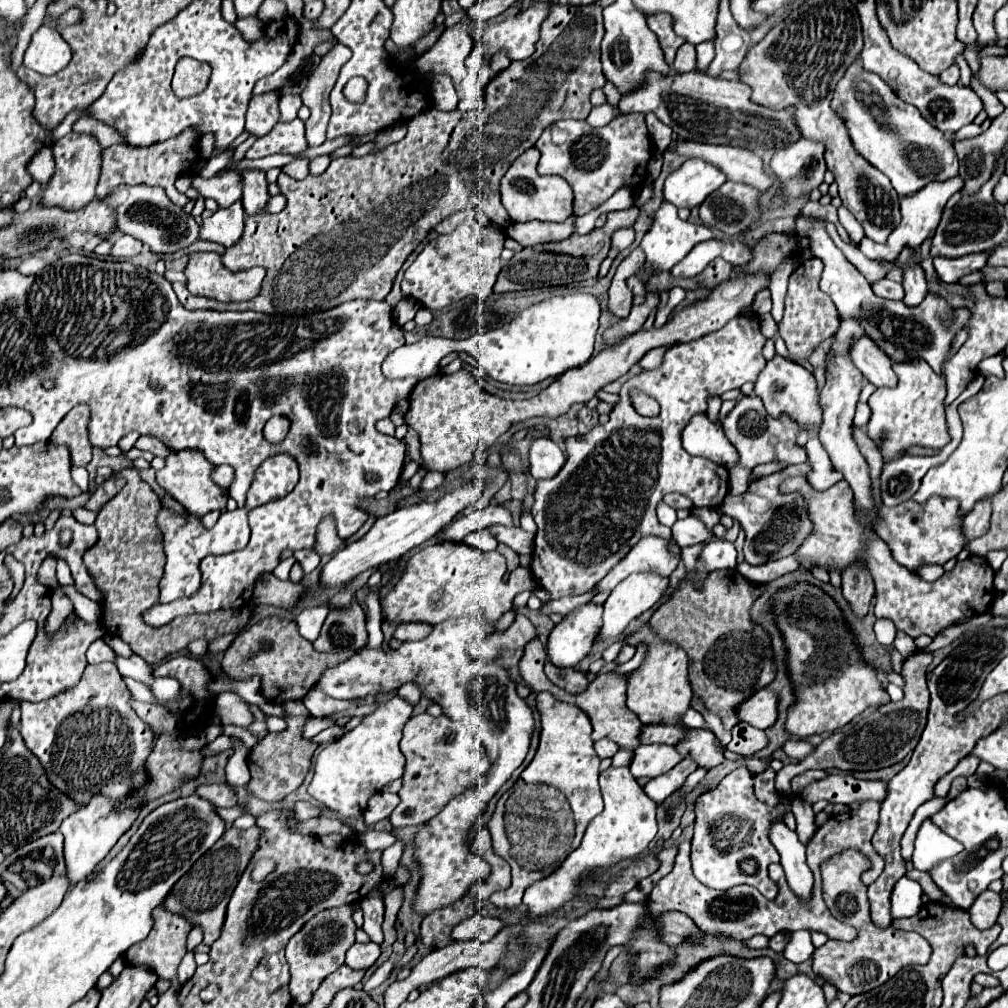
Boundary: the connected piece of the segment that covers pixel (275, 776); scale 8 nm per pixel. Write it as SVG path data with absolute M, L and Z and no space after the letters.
M289 702L283 706L287 712L287 728L283 732L269 732L263 736L249 752L247 766L251 772L251 780L245 786L247 792L259 800L265 802L279 802L293 790L297 790L309 772L311 766L311 756L317 750L319 744L315 744L311 738L303 738L303 726L309 720L309 710L305 708L303 702Z

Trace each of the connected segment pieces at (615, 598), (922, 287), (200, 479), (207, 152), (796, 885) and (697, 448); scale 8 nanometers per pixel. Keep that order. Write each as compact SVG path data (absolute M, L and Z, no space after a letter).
M633 574L609 594L603 604L603 626L595 640L613 640L623 636L627 624L649 610L667 590L667 578L657 574Z
M903 250L901 256L897 258L897 262L903 264L903 288L905 291L903 302L909 306L921 304L927 294L927 280L925 280L923 268L919 264L913 264L909 250Z
M181 450L181 452L171 452L165 460L165 466L157 472L157 484L165 488L173 498L177 498L179 504L185 506L189 514L203 516L205 512L223 510L227 504L227 490L217 486L211 478L213 470L217 466L211 464L201 452L197 450Z
M207 133L203 135L200 139L200 154L201 156L208 160L214 150L214 135L212 133Z
M783 822L773 826L769 838L781 854L781 866L785 870L789 888L801 902L811 902L813 872L805 864L805 846L799 842L797 834L789 830Z
M707 412L695 414L685 426L683 448L693 456L707 458L725 468L735 468L739 464L739 452L727 440L721 420L709 420Z

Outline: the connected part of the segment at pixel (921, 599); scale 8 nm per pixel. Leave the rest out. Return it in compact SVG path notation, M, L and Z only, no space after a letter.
M791 478L789 482L781 484L781 490L801 490L801 494L807 500L807 512L813 514L815 530L797 552L801 556L799 566L809 570L813 564L819 564L825 570L829 570L829 566L835 564L839 570L843 570L855 560L865 562L875 580L875 616L891 618L897 630L907 632L911 638L917 638L921 634L935 638L947 626L953 626L959 620L979 616L987 612L987 608L991 608L991 602L995 598L995 572L985 558L969 556L957 562L953 570L945 572L935 582L923 582L923 578L917 572L911 572L893 560L889 546L885 546L885 542L879 536L875 536L855 520L853 490L849 482L841 480L829 490L819 492L812 486L807 486L803 478Z

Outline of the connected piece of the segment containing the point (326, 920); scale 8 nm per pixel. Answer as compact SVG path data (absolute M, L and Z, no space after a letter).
M351 906L329 908L319 912L289 940L285 958L291 972L289 990L297 1004L305 1006L311 1000L319 982L323 982L325 976L335 972L345 962L345 952L353 942L355 942L355 922L351 918Z

